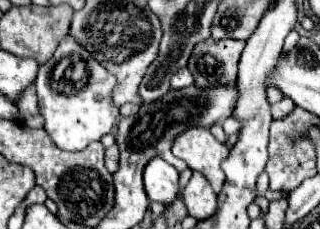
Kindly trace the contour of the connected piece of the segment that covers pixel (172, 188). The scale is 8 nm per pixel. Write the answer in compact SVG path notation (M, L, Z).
M161 157L151 159L143 171L143 183L145 183L147 197L151 201L161 201L165 205L171 205L179 189L177 179L179 179L179 173L175 171L173 165L169 165Z

